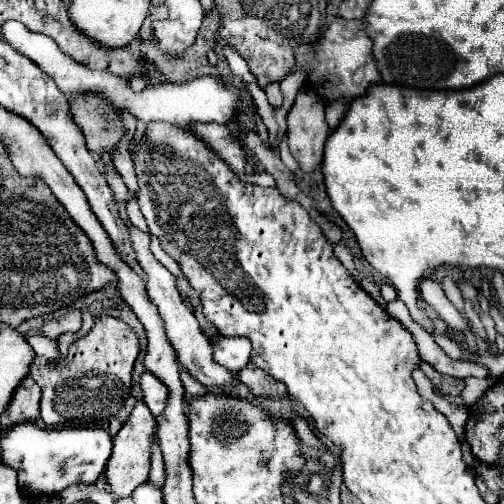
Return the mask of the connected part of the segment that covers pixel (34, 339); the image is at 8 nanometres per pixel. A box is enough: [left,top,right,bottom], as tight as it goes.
[26,335,60,359]

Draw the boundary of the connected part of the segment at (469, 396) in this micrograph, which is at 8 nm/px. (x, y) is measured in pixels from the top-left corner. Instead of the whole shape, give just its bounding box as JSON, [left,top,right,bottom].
[462,379,484,405]

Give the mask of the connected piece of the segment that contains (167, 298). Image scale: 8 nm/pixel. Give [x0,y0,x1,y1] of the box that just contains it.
[130,227,234,389]

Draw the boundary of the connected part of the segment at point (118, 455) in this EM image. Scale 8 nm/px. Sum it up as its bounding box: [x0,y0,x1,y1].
[104,399,158,497]

